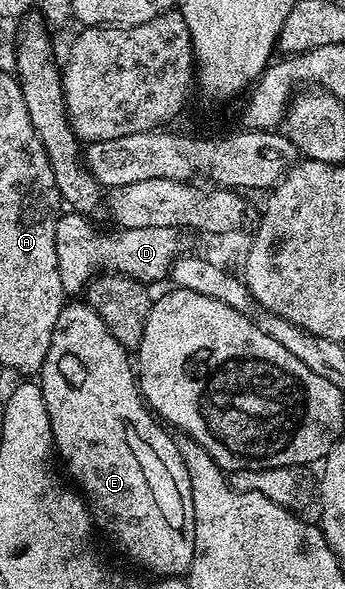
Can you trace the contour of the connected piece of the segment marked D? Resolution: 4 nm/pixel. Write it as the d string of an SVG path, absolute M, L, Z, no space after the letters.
M80 212L67 213L57 219L56 256L59 257L60 280L67 295L87 287L101 272L114 269L146 285L167 279L170 269L178 256L181 239L176 227L122 228L120 235L97 231Z

